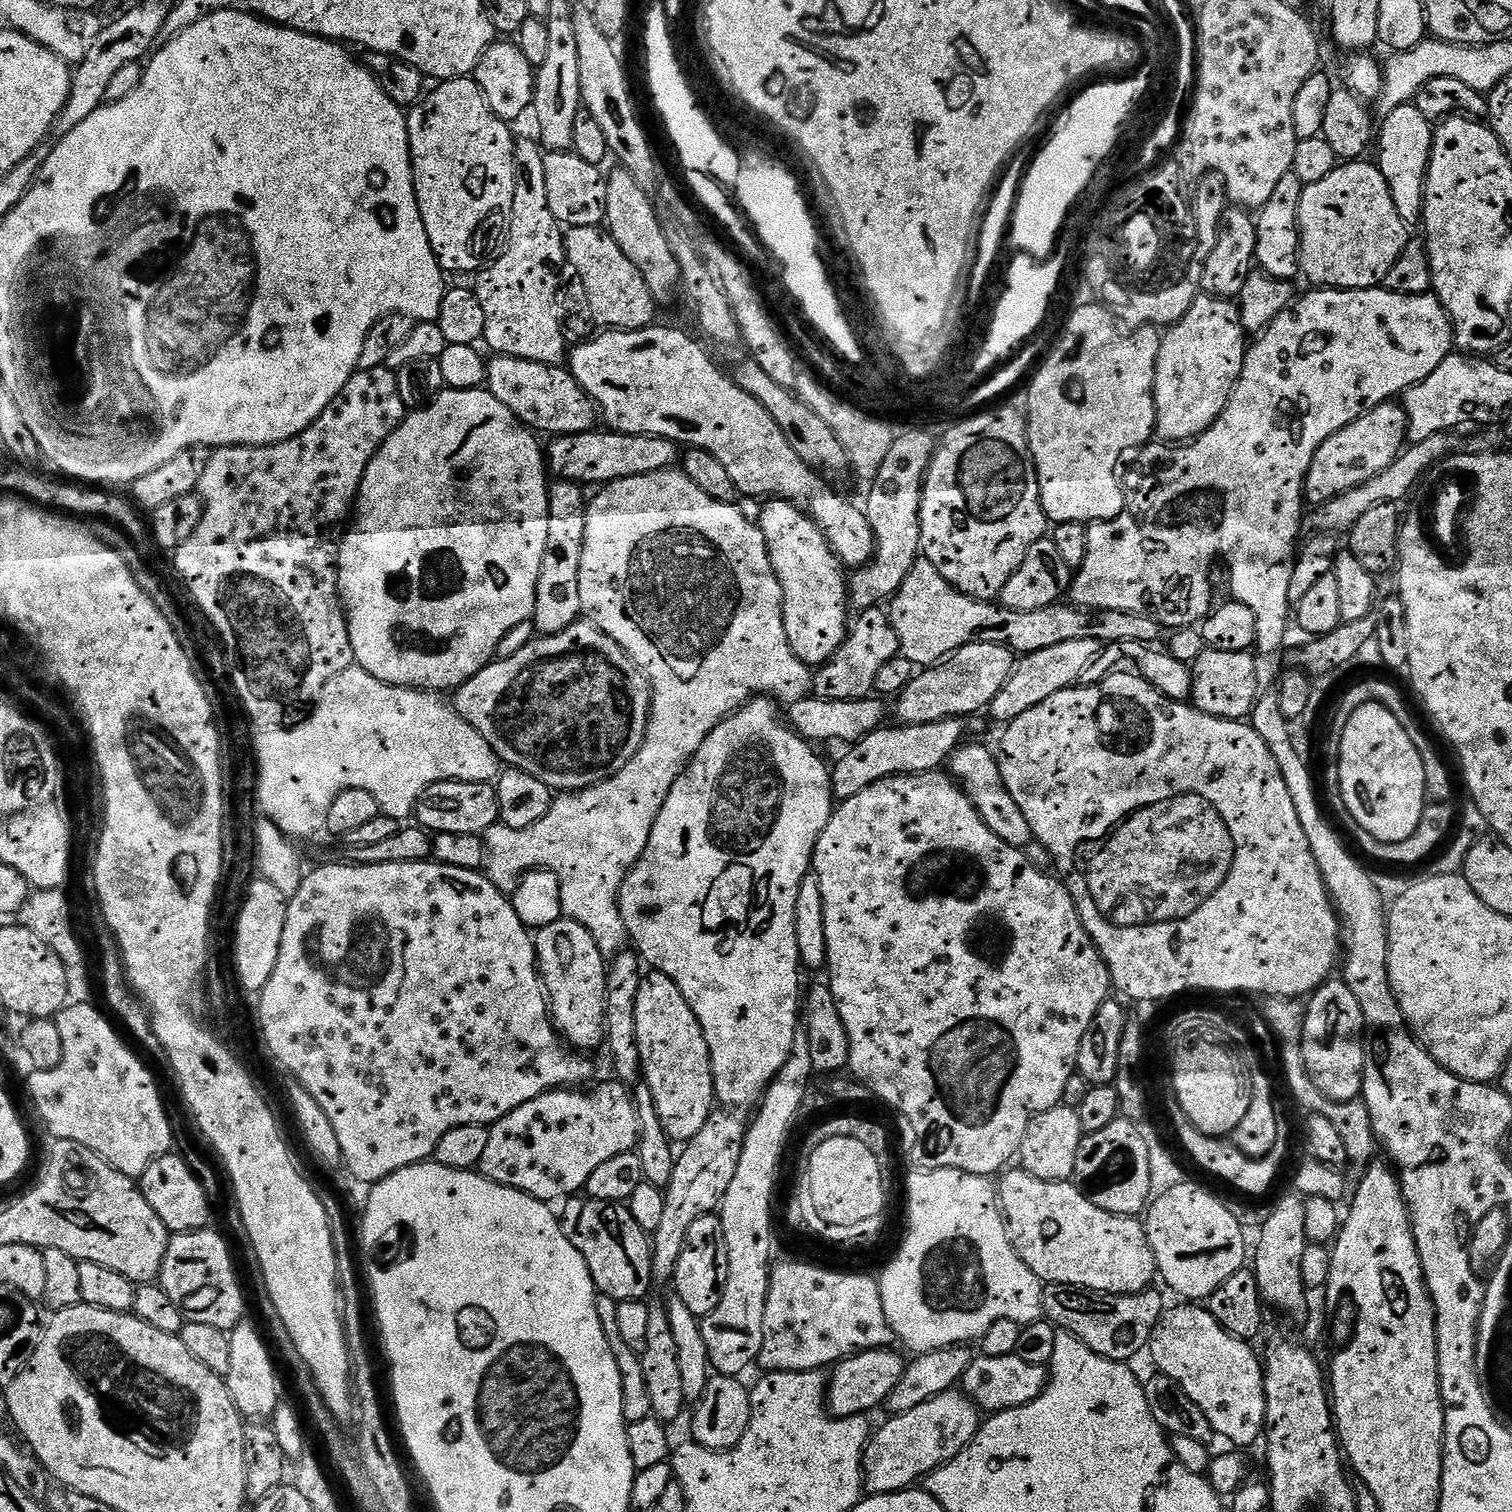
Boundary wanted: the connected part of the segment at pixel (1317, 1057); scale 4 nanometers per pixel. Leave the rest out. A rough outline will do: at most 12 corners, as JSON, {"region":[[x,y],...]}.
{"region":[[1343,979],[1309,997],[1307,1073],[1327,1099],[1363,1091],[1364,1015]]}

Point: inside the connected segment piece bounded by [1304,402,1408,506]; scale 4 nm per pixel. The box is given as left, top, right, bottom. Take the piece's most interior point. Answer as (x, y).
(1370, 444)

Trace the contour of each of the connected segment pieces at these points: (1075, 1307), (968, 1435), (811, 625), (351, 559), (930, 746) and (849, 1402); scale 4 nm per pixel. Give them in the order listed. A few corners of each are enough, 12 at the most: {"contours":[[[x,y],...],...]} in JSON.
{"contours":[[[1048,1284],[1049,1324],[1094,1354],[1132,1362],[1166,1303]],[[943,1392],[888,1418],[864,1448],[871,1495],[911,1489],[978,1434]],[[769,499],[758,526],[790,650],[822,665],[848,637],[846,569],[819,526]],[[409,411],[339,543],[352,659],[458,689],[532,619],[539,440]],[[963,719],[885,726],[831,769],[843,802],[891,776],[947,765]],[[871,1348],[826,1384],[833,1417],[872,1414],[902,1382],[905,1357]]]}

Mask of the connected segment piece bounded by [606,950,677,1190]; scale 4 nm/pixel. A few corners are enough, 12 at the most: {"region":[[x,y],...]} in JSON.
{"region":[[642,961],[608,964],[606,1048],[631,1089],[645,1181],[668,1189],[677,1153],[644,1084],[638,1054]]}

